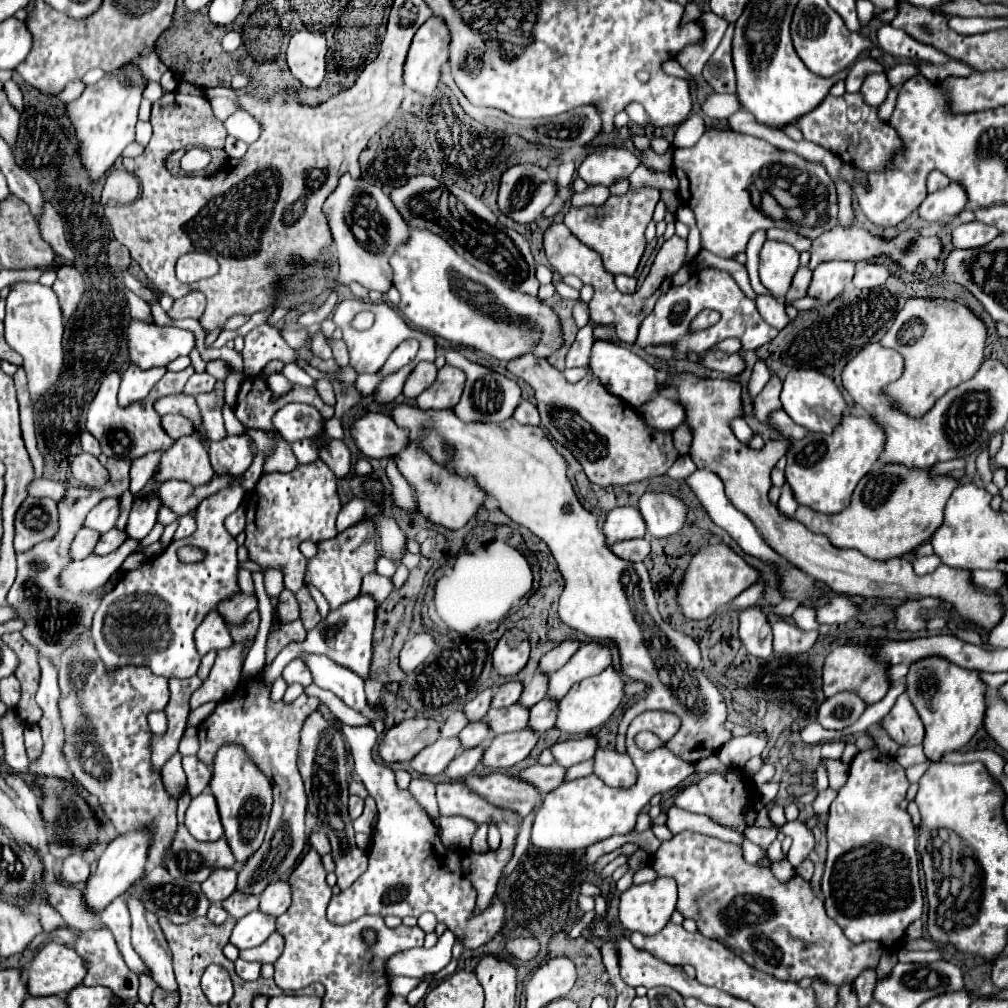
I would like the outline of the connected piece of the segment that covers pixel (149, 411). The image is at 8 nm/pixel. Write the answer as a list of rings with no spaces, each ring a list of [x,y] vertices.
[[[112,371],[100,385],[94,401],[90,403],[88,417],[86,417],[86,429],[100,441],[102,453],[108,457],[118,459],[136,459],[142,457],[148,451],[166,451],[172,447],[174,439],[166,435],[166,431],[160,425],[160,415],[156,415],[156,409],[152,405],[132,403],[130,407],[122,409],[118,405],[118,385],[120,385],[120,373]]]

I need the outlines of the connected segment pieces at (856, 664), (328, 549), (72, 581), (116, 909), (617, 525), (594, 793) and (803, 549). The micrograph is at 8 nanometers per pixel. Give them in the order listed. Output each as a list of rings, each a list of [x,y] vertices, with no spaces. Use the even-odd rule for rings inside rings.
[[[860,643],[860,645],[840,645],[840,647],[832,649],[828,653],[828,657],[824,659],[824,667],[822,667],[824,697],[828,699],[828,697],[832,697],[840,691],[856,691],[856,695],[860,695],[860,699],[864,699],[866,707],[874,705],[890,689],[886,669],[888,669],[888,665],[872,659],[872,655],[866,651],[864,643]]]
[[[366,519],[344,533],[338,533],[334,539],[318,543],[318,553],[308,561],[306,583],[312,583],[330,603],[330,609],[340,607],[348,599],[354,599],[360,593],[362,577],[376,571],[376,531],[372,519]]]
[[[126,539],[110,555],[104,555],[104,557],[90,555],[82,561],[68,563],[64,567],[64,571],[60,573],[60,585],[72,593],[92,591],[92,589],[102,587],[114,575],[114,571],[120,571],[120,565],[138,547],[138,543],[140,541],[136,541],[136,539]]]
[[[126,895],[116,897],[100,913],[100,921],[112,931],[112,935],[116,939],[116,945],[118,945],[120,953],[124,955],[124,961],[126,961],[128,969],[134,971],[136,975],[140,975],[140,973],[150,975],[148,967],[144,967],[140,955],[134,951],[134,947],[130,943],[130,913],[128,913],[128,907],[126,907]]]
[[[616,507],[606,515],[602,533],[606,537],[606,545],[612,547],[612,543],[618,543],[618,541],[644,537],[646,535],[646,523],[644,523],[638,509]]]
[[[648,711],[636,717],[630,723],[630,729],[626,733],[626,745],[628,745],[628,755],[632,757],[636,769],[638,769],[638,781],[630,789],[614,789],[608,787],[602,779],[596,775],[582,777],[576,781],[562,783],[554,791],[550,791],[544,797],[544,807],[534,819],[534,831],[532,831],[532,843],[542,849],[582,849],[590,847],[592,843],[598,843],[602,839],[608,839],[612,835],[624,835],[630,833],[636,825],[636,817],[650,803],[650,799],[656,793],[666,793],[674,789],[678,783],[682,783],[688,775],[694,773],[692,763],[686,763],[672,755],[670,749],[658,747],[654,751],[642,751],[636,743],[634,737],[640,731],[652,731],[660,737],[662,743],[666,739],[672,739],[680,727],[680,719],[672,713],[664,711]]]
[[[690,373],[674,375],[668,381],[668,387],[678,391],[678,399],[686,405],[686,421],[694,431],[694,441],[690,449],[690,457],[698,469],[714,471],[724,487],[728,499],[742,511],[762,533],[766,543],[784,559],[800,567],[818,583],[828,585],[838,595],[860,595],[860,597],[894,597],[894,599],[922,599],[922,597],[938,597],[950,603],[964,621],[974,623],[984,631],[992,631],[1004,615],[1002,599],[998,595],[986,595],[978,591],[972,583],[972,573],[968,569],[956,569],[948,565],[940,565],[934,573],[916,575],[912,563],[904,557],[894,557],[888,561],[876,561],[854,549],[836,549],[830,545],[826,535],[816,535],[808,531],[802,523],[784,517],[778,507],[768,501],[771,471],[779,459],[787,453],[790,446],[788,440],[770,440],[762,449],[750,449],[740,443],[730,431],[730,421],[742,415],[740,403],[740,385],[728,379],[698,379]]]

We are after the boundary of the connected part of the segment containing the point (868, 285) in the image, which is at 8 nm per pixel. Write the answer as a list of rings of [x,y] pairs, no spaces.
[[[866,263],[866,265],[856,269],[856,275],[854,275],[852,283],[854,283],[856,289],[874,289],[880,283],[884,283],[888,277],[890,277],[890,271],[886,267]]]

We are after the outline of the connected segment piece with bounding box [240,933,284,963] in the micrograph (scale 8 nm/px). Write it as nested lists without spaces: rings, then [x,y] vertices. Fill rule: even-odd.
[[[272,933],[262,945],[240,951],[240,959],[258,961],[258,963],[274,963],[280,957],[282,949],[284,949],[284,939],[278,933]]]

